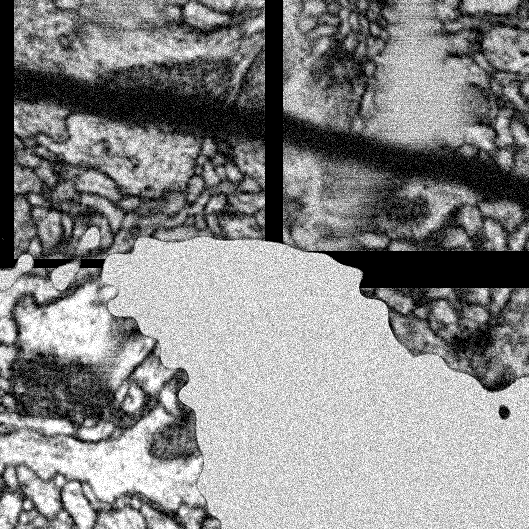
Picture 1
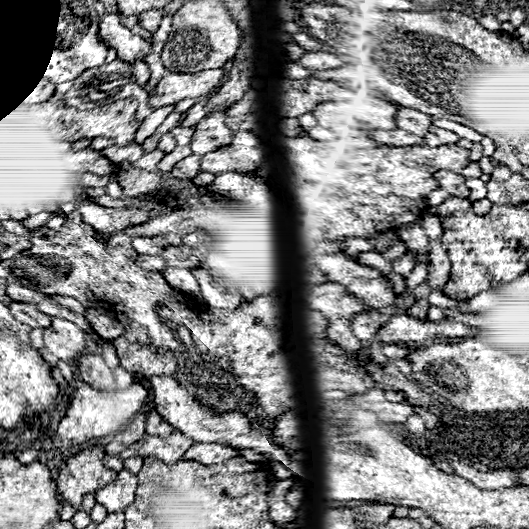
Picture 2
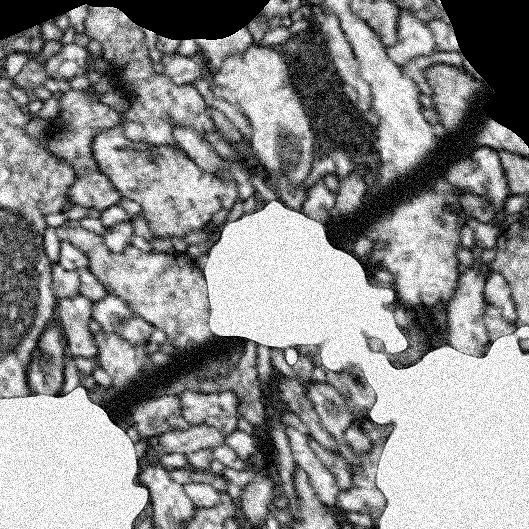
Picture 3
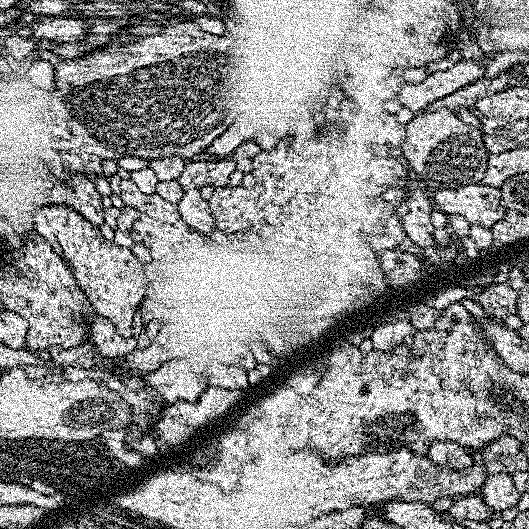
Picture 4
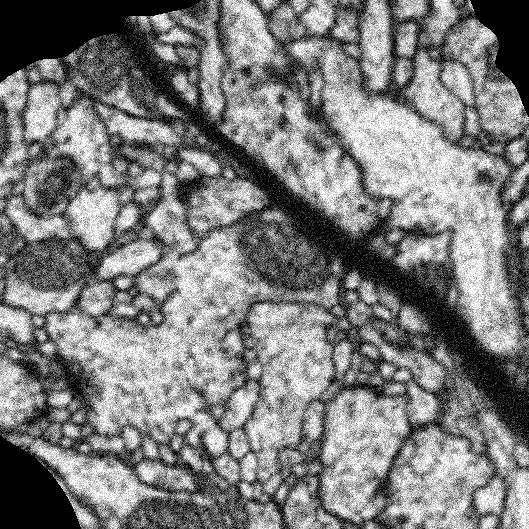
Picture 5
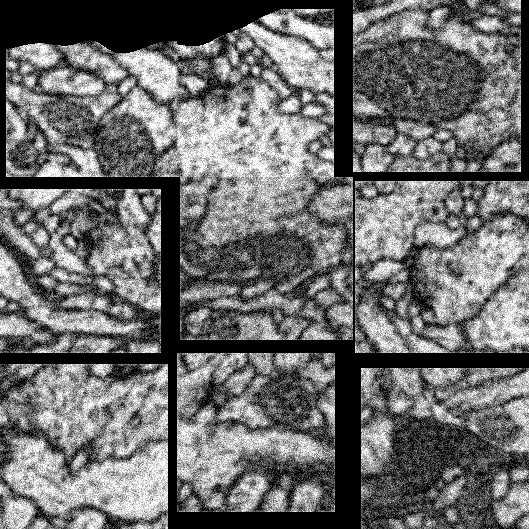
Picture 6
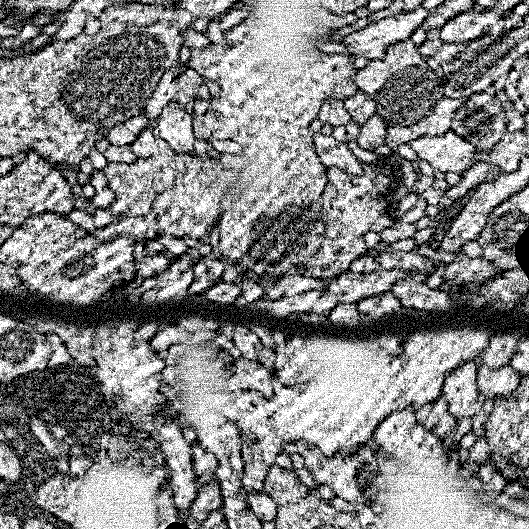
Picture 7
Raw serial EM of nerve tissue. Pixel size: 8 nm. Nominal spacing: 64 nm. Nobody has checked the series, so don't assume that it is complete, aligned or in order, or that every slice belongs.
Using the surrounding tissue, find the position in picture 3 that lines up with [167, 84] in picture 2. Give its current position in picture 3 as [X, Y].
[164, 507]

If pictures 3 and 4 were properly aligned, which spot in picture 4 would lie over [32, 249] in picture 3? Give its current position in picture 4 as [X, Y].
[139, 144]

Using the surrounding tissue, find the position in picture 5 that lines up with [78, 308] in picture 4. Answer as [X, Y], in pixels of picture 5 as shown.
[419, 458]

